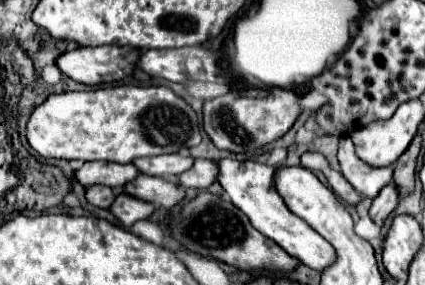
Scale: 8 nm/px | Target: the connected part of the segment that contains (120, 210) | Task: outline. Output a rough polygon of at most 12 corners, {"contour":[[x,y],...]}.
{"contour":[[116,195],[112,215],[130,231],[136,221],[148,219],[154,205]]}

